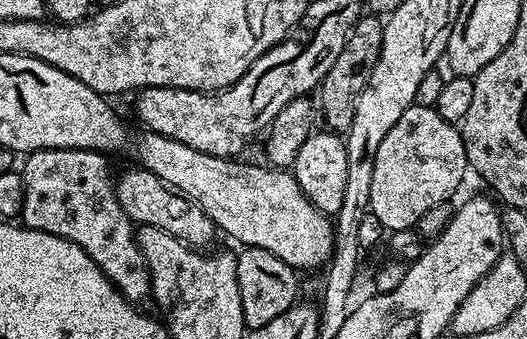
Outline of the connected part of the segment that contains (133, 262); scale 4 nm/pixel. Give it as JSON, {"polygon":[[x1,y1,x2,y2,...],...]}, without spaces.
{"polygon":[[34,150,26,158,29,159,25,162,25,170,23,169,25,199,23,200,23,212,21,213,20,221,28,226,30,230,51,232,55,236,59,236,71,244,79,244,79,248,83,248,83,252,87,252,87,256,91,256,91,260,95,260,95,264,103,271,105,277,111,280,113,287,115,287,128,302,141,304,144,298,148,299,151,294,149,288,149,269,145,263,143,252,137,247,137,235,135,233,134,223,130,222,117,199,115,170,113,174,112,168,109,167,110,159,106,157,106,155,101,154,98,150]]}

